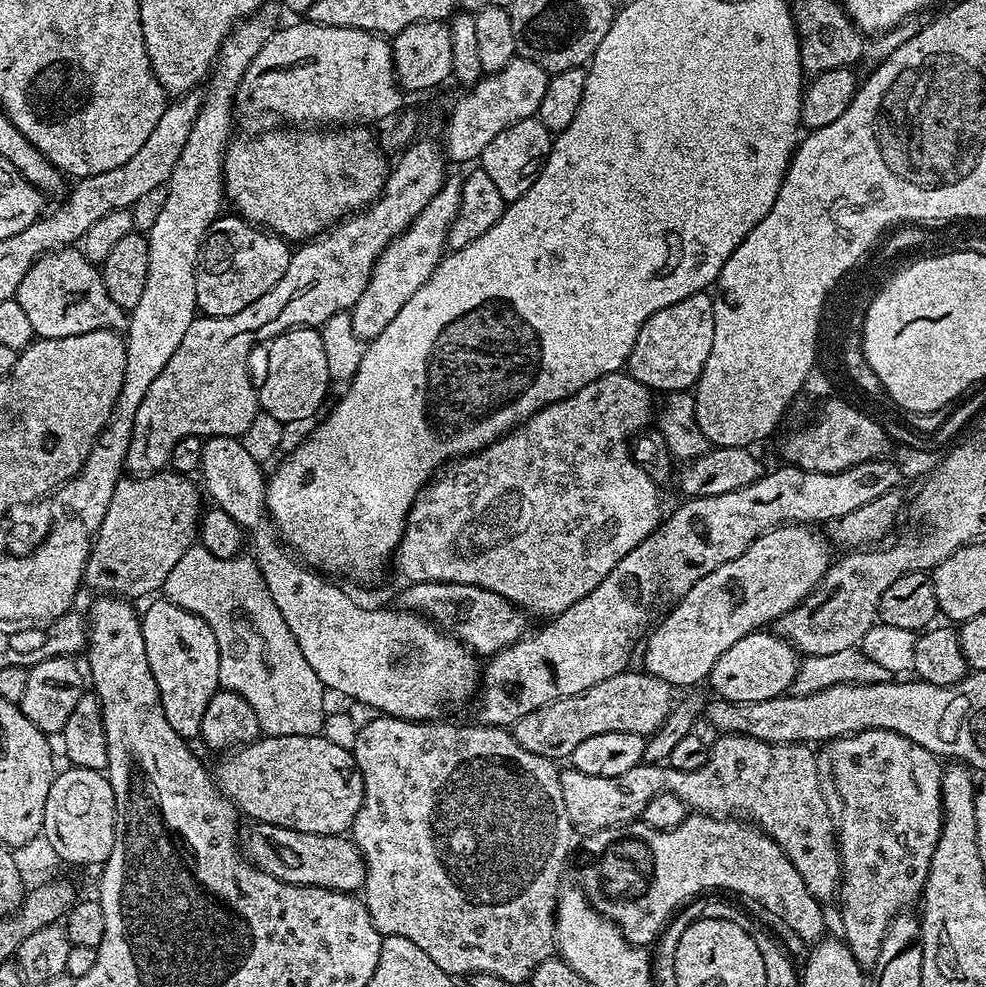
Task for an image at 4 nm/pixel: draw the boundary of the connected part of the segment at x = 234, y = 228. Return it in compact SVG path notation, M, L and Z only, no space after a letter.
M221 215L210 226L207 238L200 247L198 266L196 267L196 306L206 316L229 316L238 314L238 310L246 310L250 302L258 302L266 290L274 290L286 274L286 266L290 266L293 249L289 241L283 240L276 233L267 231L257 225L248 223L239 215Z

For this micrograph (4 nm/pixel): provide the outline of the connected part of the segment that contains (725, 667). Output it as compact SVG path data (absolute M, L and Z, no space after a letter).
M775 631L751 632L746 638L734 642L710 670L706 684L716 691L721 700L735 704L766 702L775 696L783 696L796 683L796 672L800 668L801 657L787 640L777 636Z

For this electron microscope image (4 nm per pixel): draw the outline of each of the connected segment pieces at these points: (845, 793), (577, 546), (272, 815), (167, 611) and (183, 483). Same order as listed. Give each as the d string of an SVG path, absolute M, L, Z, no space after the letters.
M881 728L866 730L865 732L852 732L849 736L840 736L837 740L827 741L826 748L828 748L828 764L832 767L832 780L836 783L836 792L840 795L841 804L840 812L838 808L838 847L842 875L838 901L840 900L840 920L844 923L842 939L860 965L872 966L875 965L882 942L888 935L888 928L892 925L892 919L900 915L901 912L911 909L913 907L911 904L915 900L917 903L921 899L924 883L928 881L928 871L932 866L932 859L945 820L944 802L940 792L944 769L941 757L934 755L933 752L922 746L918 746L918 742L910 742L910 738L906 738L902 734L894 734L890 730L882 730Z
M627 371L611 372L594 382L590 386L582 386L574 395L567 396L553 404L547 404L542 410L538 410L529 420L507 432L505 436L495 440L493 444L487 444L481 452L473 452L472 455L463 457L441 471L422 489L419 498L412 504L408 515L408 525L404 528L404 537L400 539L400 547L394 553L394 565L405 576L405 581L413 584L422 582L462 582L470 586L482 586L486 590L494 590L494 594L500 594L511 604L525 613L537 612L543 618L557 616L562 610L574 606L590 590L634 550L648 535L659 528L662 523L662 511L660 512L660 496L656 481L651 480L639 464L632 461L632 449L629 444L633 434L639 434L649 427L654 420L654 404L652 408L653 393L642 382L638 382Z
M321 734L319 736L265 736L251 744L229 751L214 768L214 779L221 792L244 812L252 822L277 824L290 830L310 834L338 836L351 829L354 818L362 806L364 783L356 771L356 760L351 751L336 746Z
M156 599L140 616L142 642L146 642L146 662L150 666L150 674L154 674L154 682L158 682L158 694L166 722L174 726L182 739L192 742L200 735L202 714L206 714L210 698L221 691L218 642L202 618L182 610L170 599Z
M161 470L150 476L132 474L118 482L86 562L83 583L89 584L93 593L136 602L139 596L151 597L163 589L178 558L197 539L202 519L201 489L188 480L179 472Z

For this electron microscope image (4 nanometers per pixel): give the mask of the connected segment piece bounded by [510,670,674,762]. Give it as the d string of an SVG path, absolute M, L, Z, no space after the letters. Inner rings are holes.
M629 670L614 674L614 678L606 682L598 682L598 686L590 686L590 690L582 690L582 694L558 698L554 702L546 702L546 706L538 706L538 710L530 710L530 714L518 718L518 722L511 725L510 731L522 750L530 750L530 754L538 754L553 762L567 761L574 746L579 746L593 734L621 732L645 738L651 736L673 710L672 692L673 685L662 678L643 670Z

